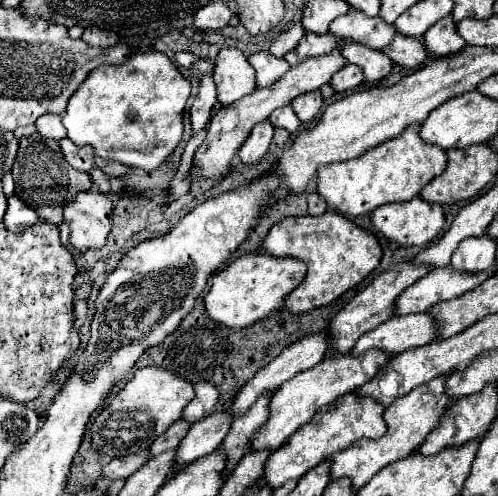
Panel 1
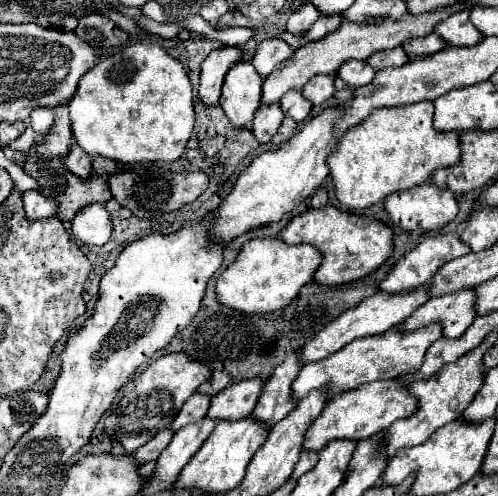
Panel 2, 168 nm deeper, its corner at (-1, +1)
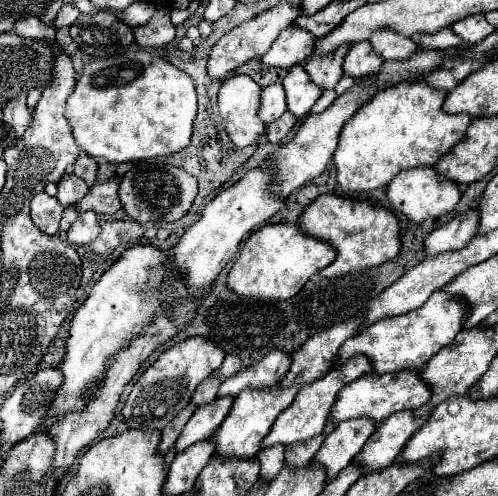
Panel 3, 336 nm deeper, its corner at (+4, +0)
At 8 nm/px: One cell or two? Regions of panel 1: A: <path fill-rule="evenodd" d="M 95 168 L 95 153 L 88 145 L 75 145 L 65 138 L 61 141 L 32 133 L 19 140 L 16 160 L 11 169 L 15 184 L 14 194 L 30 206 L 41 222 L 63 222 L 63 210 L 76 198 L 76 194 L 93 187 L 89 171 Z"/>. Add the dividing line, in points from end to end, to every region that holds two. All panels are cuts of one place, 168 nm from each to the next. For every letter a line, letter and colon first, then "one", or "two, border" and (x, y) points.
A: two, border (59, 141), (59, 149), (63, 158), (71, 166), (88, 173)

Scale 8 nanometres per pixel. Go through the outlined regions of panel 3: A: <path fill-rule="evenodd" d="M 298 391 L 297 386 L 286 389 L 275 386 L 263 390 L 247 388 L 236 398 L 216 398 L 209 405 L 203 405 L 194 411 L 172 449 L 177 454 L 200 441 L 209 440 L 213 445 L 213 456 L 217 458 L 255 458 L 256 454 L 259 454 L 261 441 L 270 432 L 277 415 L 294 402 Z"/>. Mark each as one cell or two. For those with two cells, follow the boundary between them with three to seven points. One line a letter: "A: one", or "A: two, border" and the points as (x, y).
A: two, border (233, 398), (229, 410), (208, 437), (209, 439)

